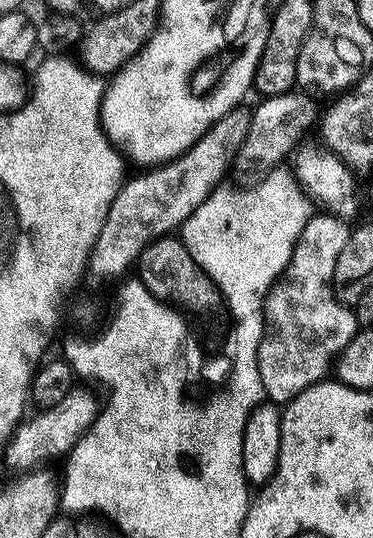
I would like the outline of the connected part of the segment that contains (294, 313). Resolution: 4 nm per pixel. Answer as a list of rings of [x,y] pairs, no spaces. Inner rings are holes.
[[[312,215],[306,226],[300,232],[299,239],[292,250],[292,256],[283,273],[272,285],[266,299],[266,332],[263,335],[263,344],[259,350],[260,374],[263,379],[263,391],[270,394],[276,403],[286,406],[290,400],[310,384],[318,384],[328,375],[327,367],[332,367],[338,353],[343,351],[344,345],[357,330],[357,321],[354,311],[348,310],[335,297],[331,289],[337,258],[341,258],[341,250],[349,242],[353,228],[347,225],[342,215],[327,216]],[[315,268],[327,268],[327,272],[315,272]]]

